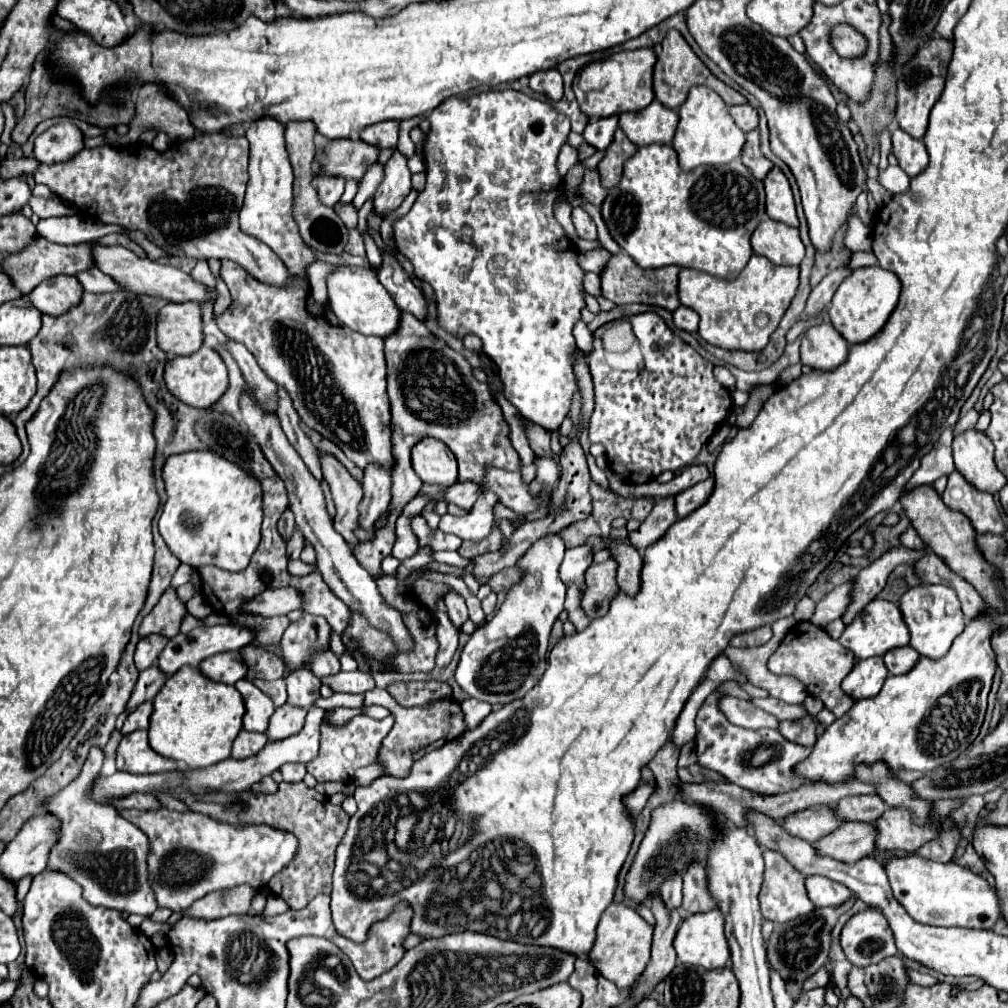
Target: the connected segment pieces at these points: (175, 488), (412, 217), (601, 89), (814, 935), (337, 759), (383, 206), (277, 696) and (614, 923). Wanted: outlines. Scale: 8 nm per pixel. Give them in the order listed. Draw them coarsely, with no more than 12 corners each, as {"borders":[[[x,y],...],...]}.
{"borders":[[[210,450],[168,456],[158,530],[192,568],[244,570],[260,484]],[[444,100],[394,224],[438,326],[554,430],[578,390],[570,122]],[[652,48],[622,50],[574,78],[580,110],[596,118],[644,110]],[[854,904],[816,908],[774,924],[768,960],[804,982],[830,948],[830,930]],[[392,714],[344,726],[320,724],[320,752],[308,762],[318,782],[346,782],[378,760]],[[400,152],[386,162],[374,194],[380,216],[396,210],[412,188]],[[282,680],[254,684],[272,698],[274,706],[286,704],[286,686]],[[612,902],[596,928],[596,970],[628,990],[650,958],[652,926]]]}

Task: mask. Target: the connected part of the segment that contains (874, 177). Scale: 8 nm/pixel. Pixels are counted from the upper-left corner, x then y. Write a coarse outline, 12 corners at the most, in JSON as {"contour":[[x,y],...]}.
{"contour":[[867,166],[867,188],[879,206],[892,200],[878,183],[878,168]]}

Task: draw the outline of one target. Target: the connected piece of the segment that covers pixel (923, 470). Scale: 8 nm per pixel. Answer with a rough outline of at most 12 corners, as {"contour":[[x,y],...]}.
{"contour":[[954,426],[920,460],[904,488],[934,484],[954,470]]}

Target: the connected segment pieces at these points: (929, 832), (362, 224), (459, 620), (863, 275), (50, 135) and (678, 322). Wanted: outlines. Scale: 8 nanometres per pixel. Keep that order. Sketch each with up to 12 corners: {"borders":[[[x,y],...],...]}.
{"borders":[[[904,810],[878,820],[876,848],[914,852],[938,836],[936,826],[912,826]],[[368,200],[358,211],[357,230],[367,232],[368,214],[372,210],[372,200]],[[458,592],[444,596],[448,618],[460,630],[468,620],[464,598]],[[880,266],[856,268],[832,302],[830,322],[850,342],[888,320],[900,280]],[[58,124],[34,142],[38,162],[68,162],[84,148],[74,124]],[[686,306],[674,312],[674,326],[698,330],[698,314]]]}

